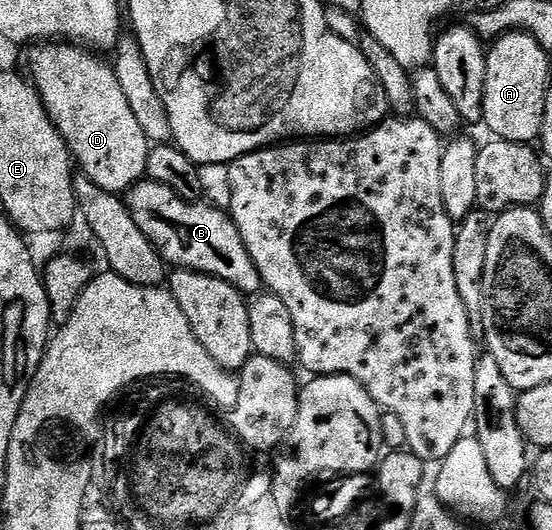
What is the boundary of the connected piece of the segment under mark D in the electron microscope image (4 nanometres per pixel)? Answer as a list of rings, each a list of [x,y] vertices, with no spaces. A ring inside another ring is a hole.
[[[38,44],[31,50],[34,50],[30,54],[29,70],[32,85],[46,108],[46,117],[52,120],[66,142],[77,169],[110,194],[121,195],[143,181],[152,143],[144,136],[144,128],[140,128],[140,123],[136,121],[136,115],[124,97],[124,88],[120,88],[120,80],[116,80],[113,65],[109,61],[101,62],[97,53],[78,44]]]

